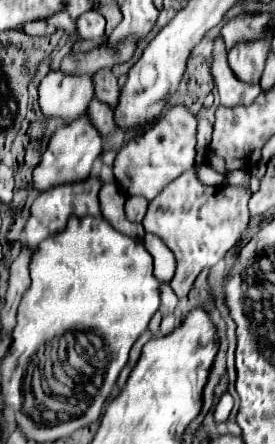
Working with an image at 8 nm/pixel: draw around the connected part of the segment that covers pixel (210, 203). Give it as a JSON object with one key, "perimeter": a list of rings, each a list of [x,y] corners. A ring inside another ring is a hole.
{"perimeter":[[[192,168],[176,178],[176,182],[170,182],[148,204],[142,226],[146,232],[160,236],[162,242],[174,252],[178,266],[170,286],[178,298],[186,298],[198,274],[222,260],[226,252],[240,240],[250,222],[250,197],[251,192],[246,188],[228,187],[228,193],[225,193],[225,186],[205,186],[196,176],[196,168]]]}

